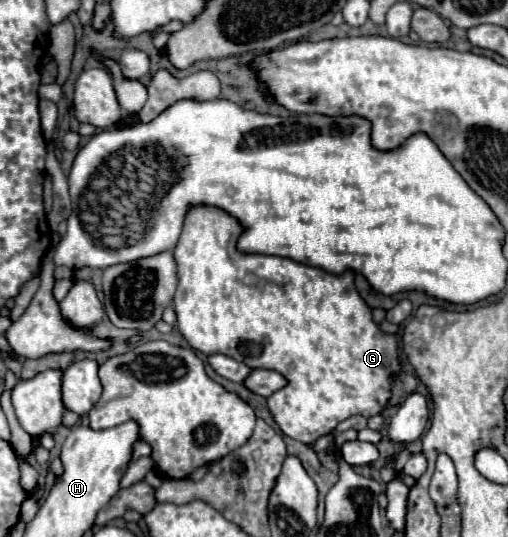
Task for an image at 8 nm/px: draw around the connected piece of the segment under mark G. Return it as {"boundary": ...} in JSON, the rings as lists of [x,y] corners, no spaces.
{"boundary":[[[191,207],[187,217],[185,217],[185,227],[183,233],[179,237],[179,243],[173,251],[175,261],[177,261],[177,275],[179,275],[179,285],[173,297],[173,309],[177,313],[177,327],[181,331],[181,335],[187,339],[187,343],[197,349],[203,351],[205,355],[211,353],[223,353],[233,357],[235,361],[247,363],[247,367],[251,369],[273,369],[277,373],[281,373],[287,379],[287,385],[279,391],[275,391],[275,395],[267,397],[267,407],[271,417],[275,419],[275,423],[279,425],[279,429],[301,443],[313,443],[317,437],[331,433],[335,429],[335,425],[339,421],[345,421],[353,415],[363,415],[363,417],[371,417],[377,415],[385,409],[385,405],[391,399],[391,387],[393,387],[393,375],[401,371],[401,363],[397,357],[397,337],[395,335],[387,335],[379,329],[379,325],[373,321],[371,317],[371,309],[365,305],[365,301],[359,297],[355,285],[353,285],[353,273],[347,271],[343,275],[331,275],[319,267],[309,267],[303,263],[295,263],[293,259],[285,259],[285,257],[271,257],[271,255],[245,255],[239,253],[235,247],[231,247],[231,235],[239,235],[241,233],[241,225],[237,223],[237,219],[233,219],[231,215],[227,215],[225,211],[217,209],[217,207]]]}

